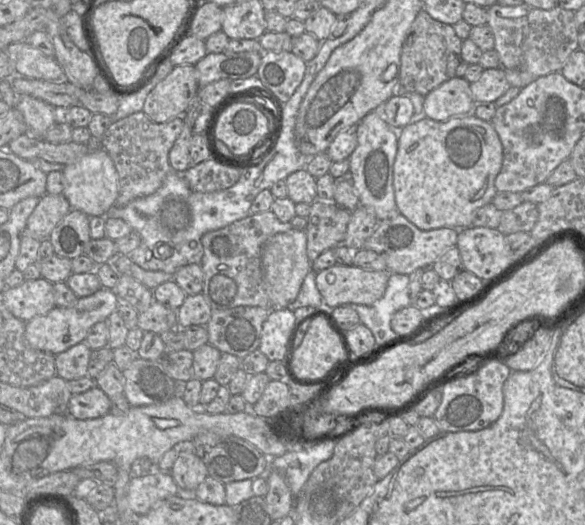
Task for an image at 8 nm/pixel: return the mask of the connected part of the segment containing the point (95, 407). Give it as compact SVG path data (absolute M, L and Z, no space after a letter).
M98 386L71 396L68 403L68 414L85 420L104 416L110 412L111 400Z

